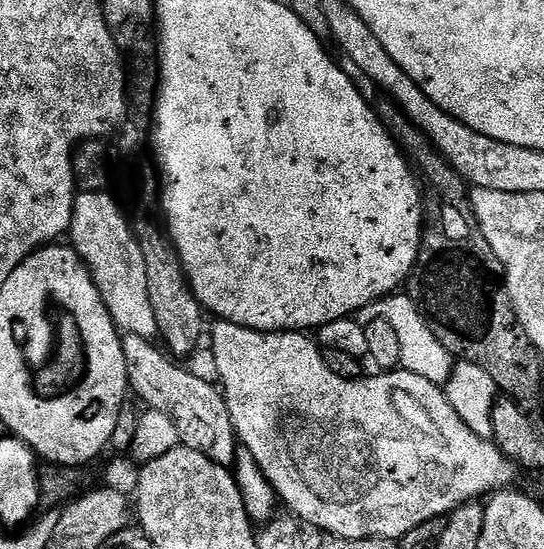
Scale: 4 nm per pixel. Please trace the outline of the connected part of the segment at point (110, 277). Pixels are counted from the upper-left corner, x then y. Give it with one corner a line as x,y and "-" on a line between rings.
97,190
82,192
75,197
68,242
90,270
92,280
119,331
123,335
154,340
158,338
158,329
156,316
152,312
152,299
148,296
144,252
140,252
131,219
126,219
121,204
112,195

